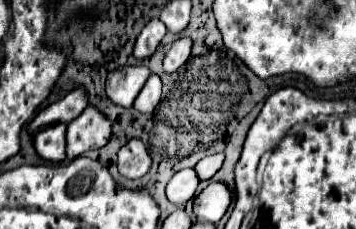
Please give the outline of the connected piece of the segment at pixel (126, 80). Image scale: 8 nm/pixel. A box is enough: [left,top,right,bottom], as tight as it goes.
[107,65,151,107]

